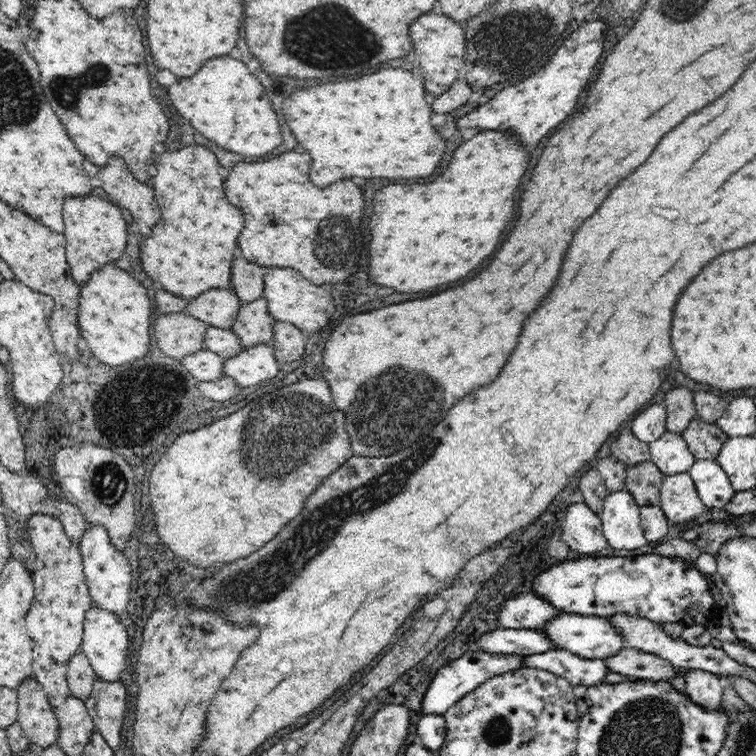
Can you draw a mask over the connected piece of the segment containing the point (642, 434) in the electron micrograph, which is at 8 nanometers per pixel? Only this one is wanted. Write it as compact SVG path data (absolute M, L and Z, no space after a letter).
M654 403L632 420L632 433L638 440L651 443L665 434L667 412L662 403Z

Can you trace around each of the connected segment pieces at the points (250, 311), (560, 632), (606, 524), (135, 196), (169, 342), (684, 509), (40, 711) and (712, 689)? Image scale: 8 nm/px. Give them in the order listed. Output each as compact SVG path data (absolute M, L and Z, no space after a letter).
M264 297L254 299L250 303L242 303L231 331L244 348L256 344L271 344L274 338L274 320L268 313L268 302Z
M564 612L542 623L537 632L543 634L553 648L568 650L578 657L587 659L610 658L616 656L625 647L622 635L616 631L616 627L612 627L608 617L582 616Z
M627 490L613 491L604 499L599 517L608 545L618 550L646 546L640 510L639 503Z
M110 156L100 170L97 176L102 180L102 188L109 194L110 201L130 210L133 218L152 228L152 222L160 218L152 186L134 174L126 161L118 156Z
M185 312L163 314L153 326L157 345L168 358L175 360L202 350L209 328Z
M688 472L665 475L660 486L661 509L672 524L698 518L706 508Z
M22 679L16 688L18 695L17 721L30 742L44 749L58 742L57 716L54 714L48 695L35 679Z
M692 668L685 678L685 694L704 707L717 707L722 702L725 683L720 675Z

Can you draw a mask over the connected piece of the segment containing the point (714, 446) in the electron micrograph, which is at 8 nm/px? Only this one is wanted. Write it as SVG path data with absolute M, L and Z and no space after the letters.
M699 417L689 422L682 436L695 459L716 459L722 444L728 440L718 423L706 422Z

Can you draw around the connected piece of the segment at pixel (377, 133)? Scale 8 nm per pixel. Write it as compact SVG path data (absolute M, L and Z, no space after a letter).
M388 68L388 70L380 70L376 74L362 76L358 80L332 82L332 84L322 84L322 86L314 86L314 88L296 90L292 96L286 98L286 102L282 106L282 114L286 116L286 122L292 130L292 134L298 138L302 148L312 156L310 180L316 186L328 186L328 182L338 182L342 178L354 178L354 176L360 176L360 178L426 178L426 176L432 176L440 168L440 162L446 154L446 142L444 142L442 134L430 124L432 108L424 98L426 98L426 90L424 90L424 82L420 82L420 78L416 78L412 72L402 70L402 68Z

